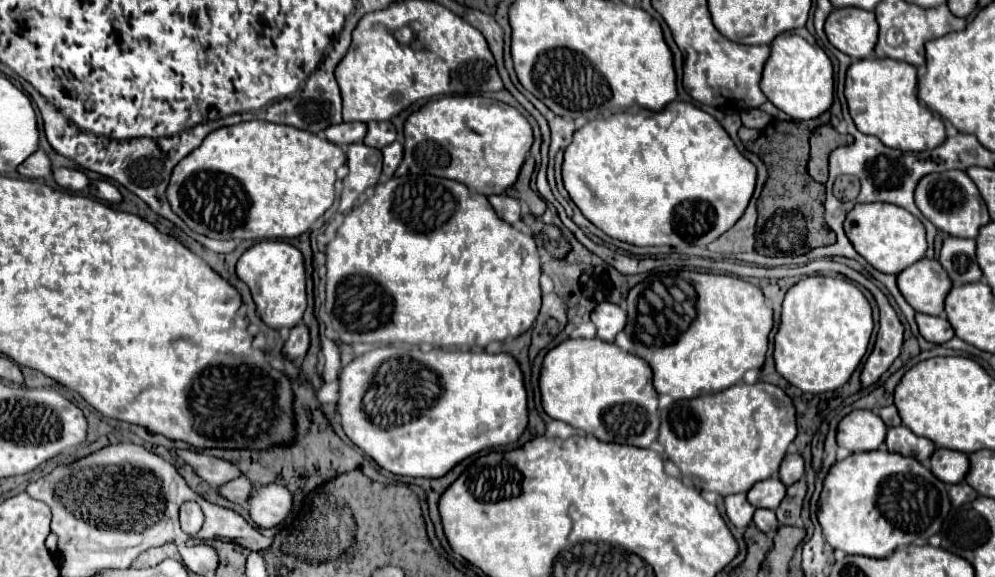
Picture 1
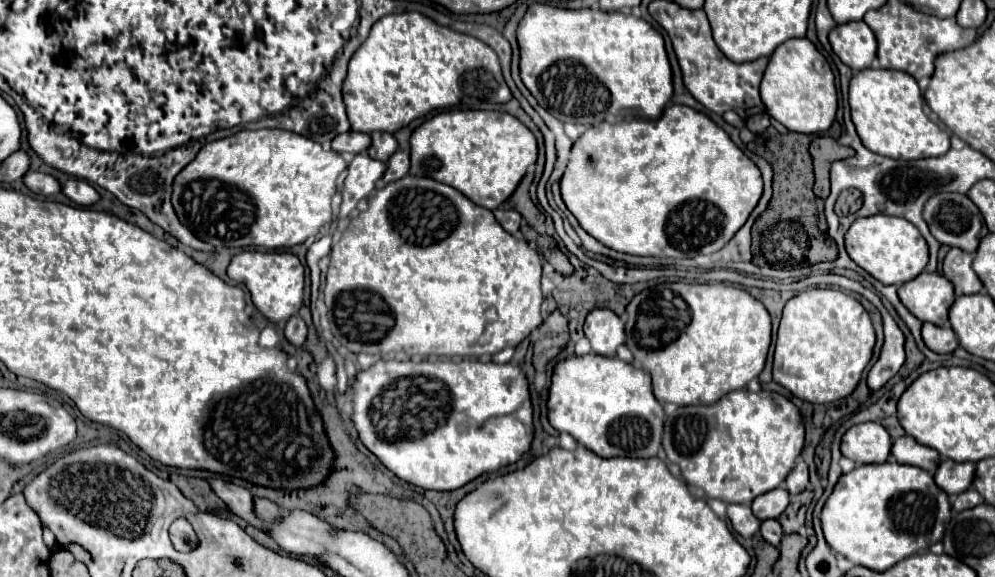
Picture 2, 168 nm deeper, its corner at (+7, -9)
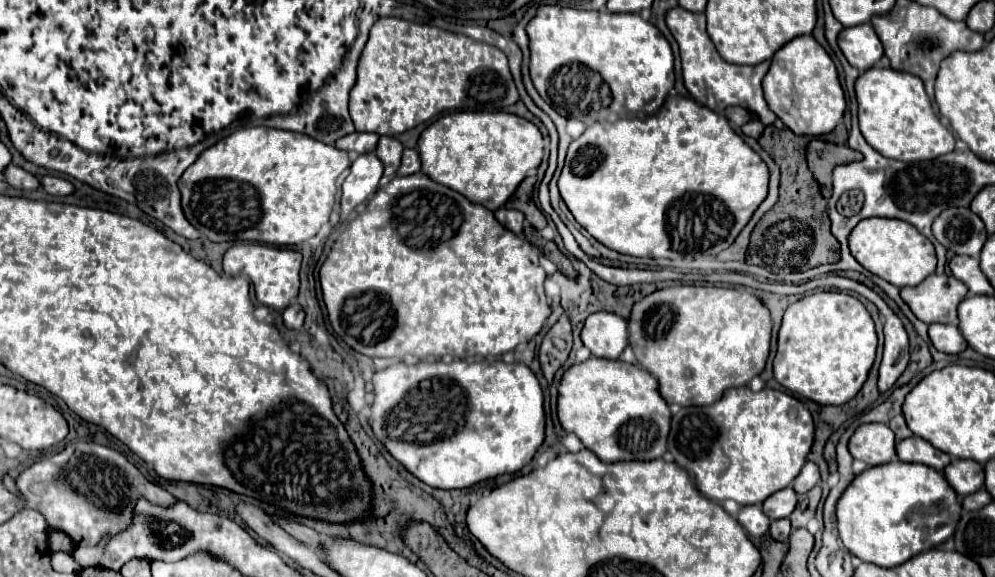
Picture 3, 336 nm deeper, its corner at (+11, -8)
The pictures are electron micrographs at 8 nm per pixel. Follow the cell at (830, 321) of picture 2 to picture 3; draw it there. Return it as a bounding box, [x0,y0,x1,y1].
[773,292,877,404]

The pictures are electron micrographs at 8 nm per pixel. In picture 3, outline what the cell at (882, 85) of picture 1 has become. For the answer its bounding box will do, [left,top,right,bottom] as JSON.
[855,68,955,162]

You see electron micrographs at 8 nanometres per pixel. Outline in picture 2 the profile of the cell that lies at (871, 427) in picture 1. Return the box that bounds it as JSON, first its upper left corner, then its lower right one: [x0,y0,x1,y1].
[841,423,891,463]

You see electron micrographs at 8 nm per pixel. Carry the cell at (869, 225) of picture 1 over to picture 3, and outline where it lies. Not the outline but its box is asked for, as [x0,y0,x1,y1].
[849,218,937,288]

